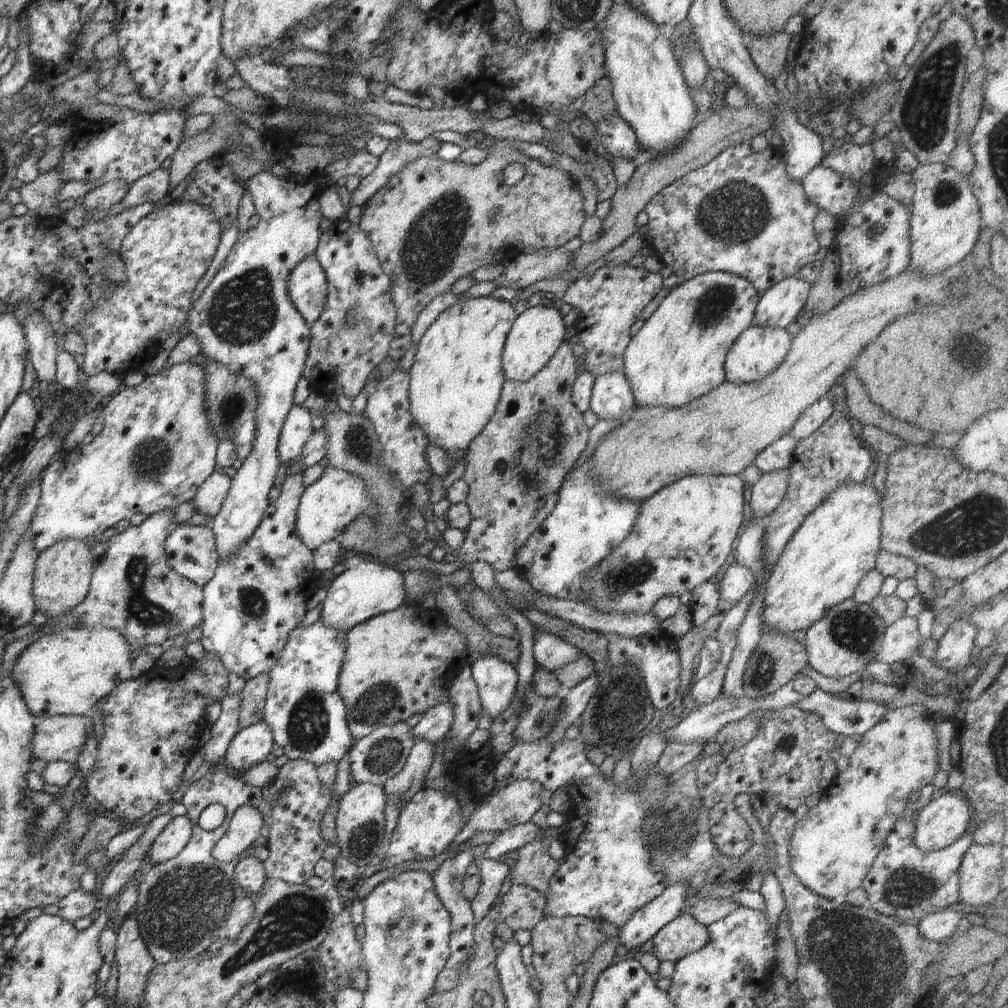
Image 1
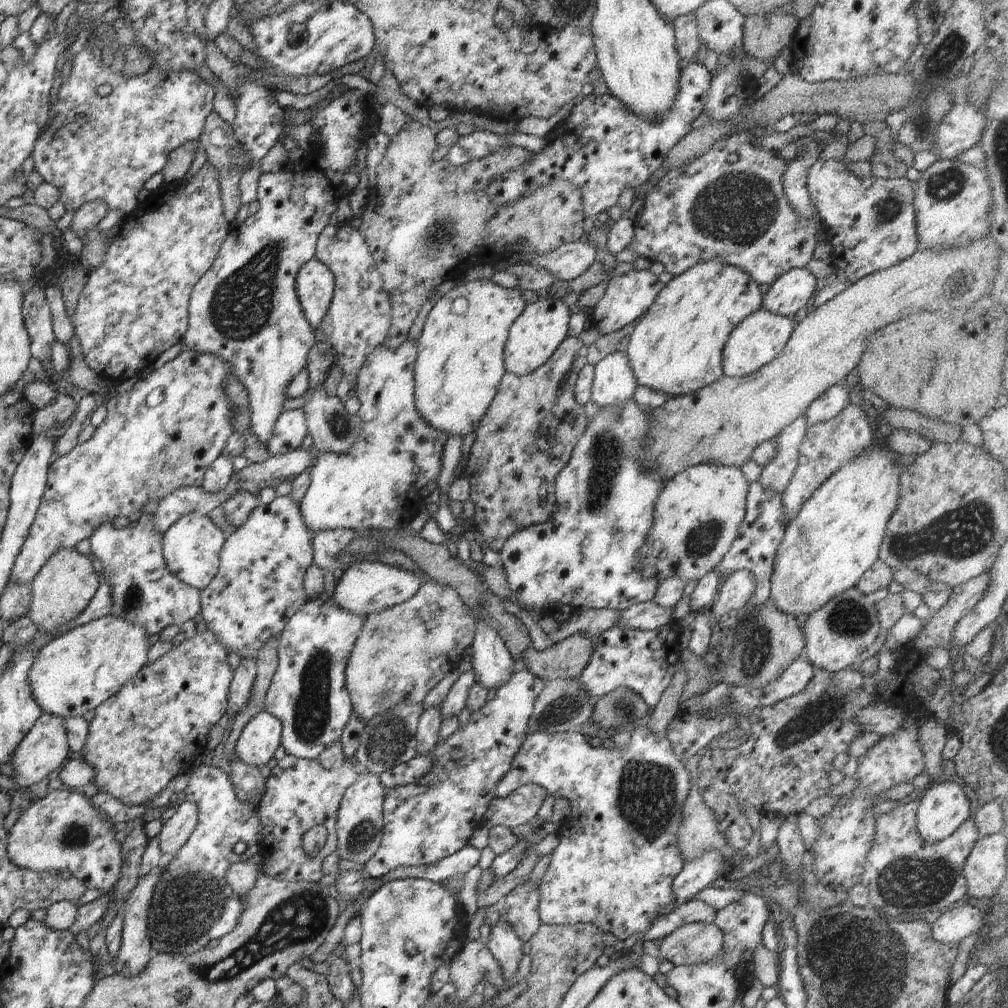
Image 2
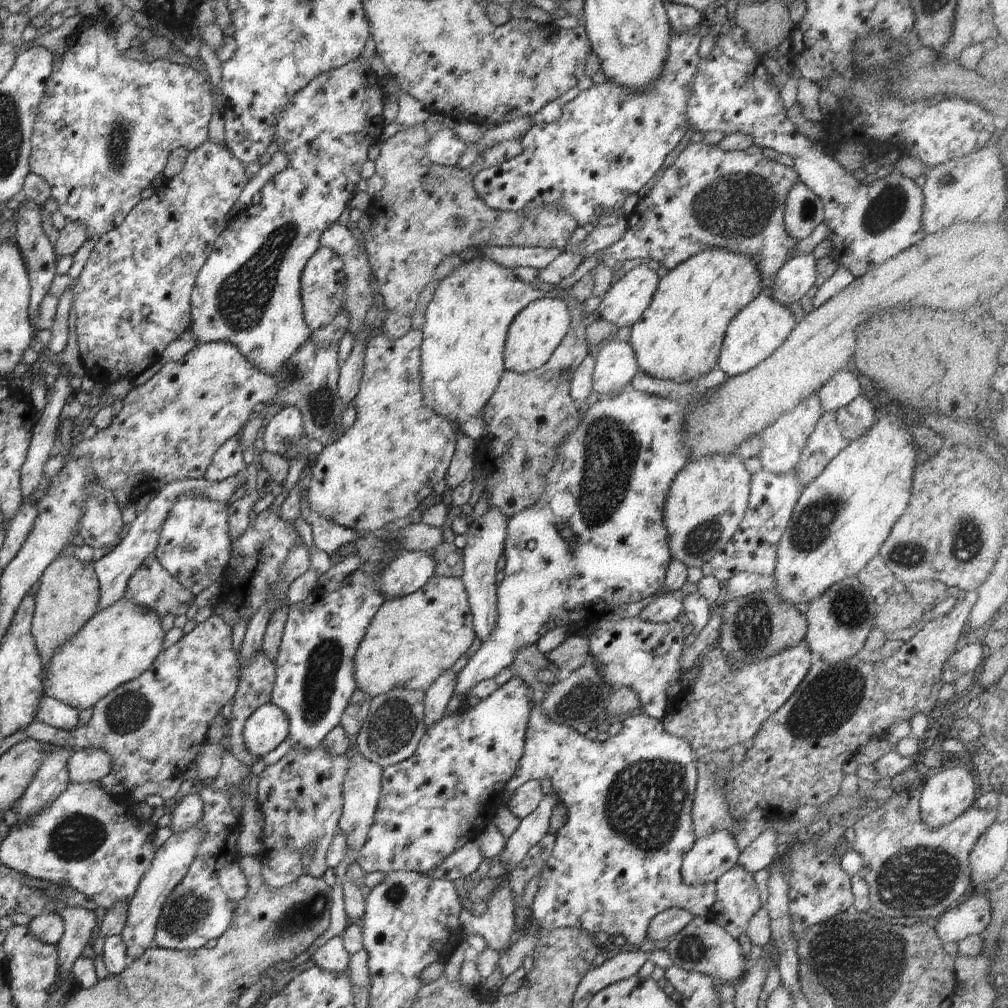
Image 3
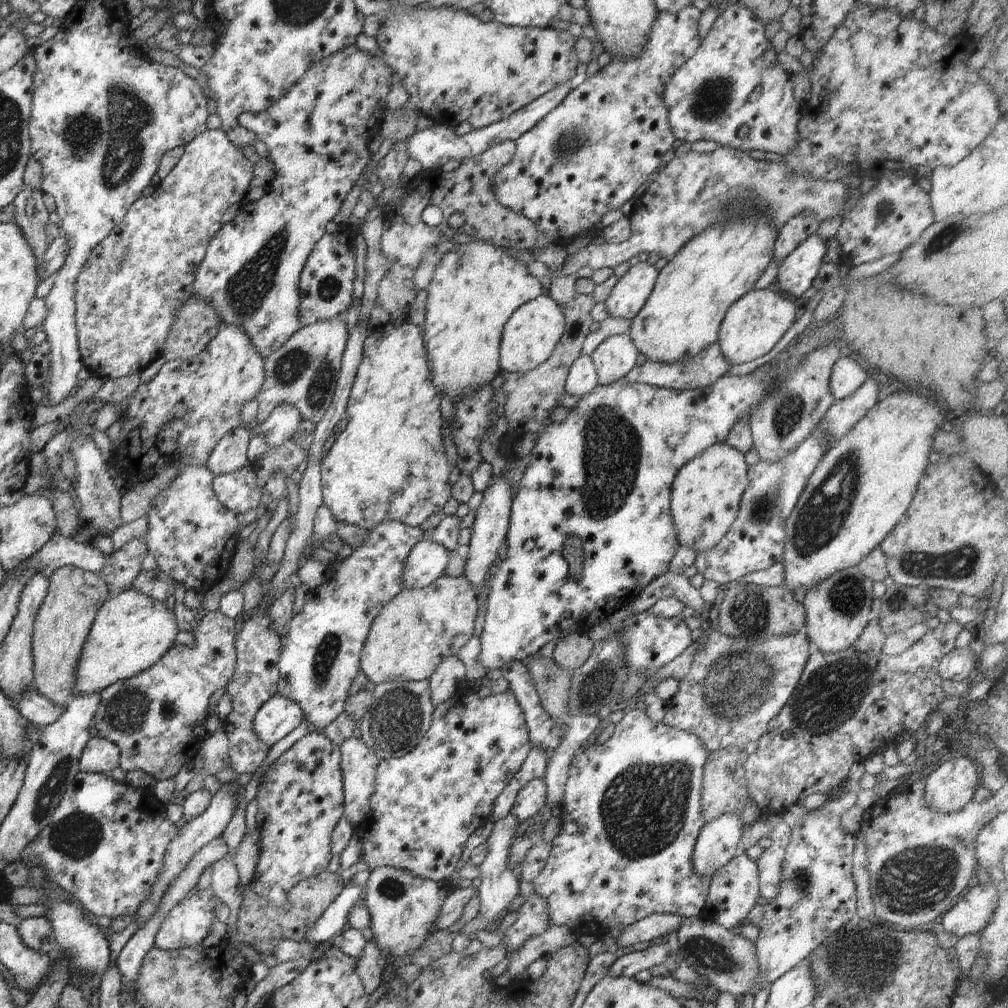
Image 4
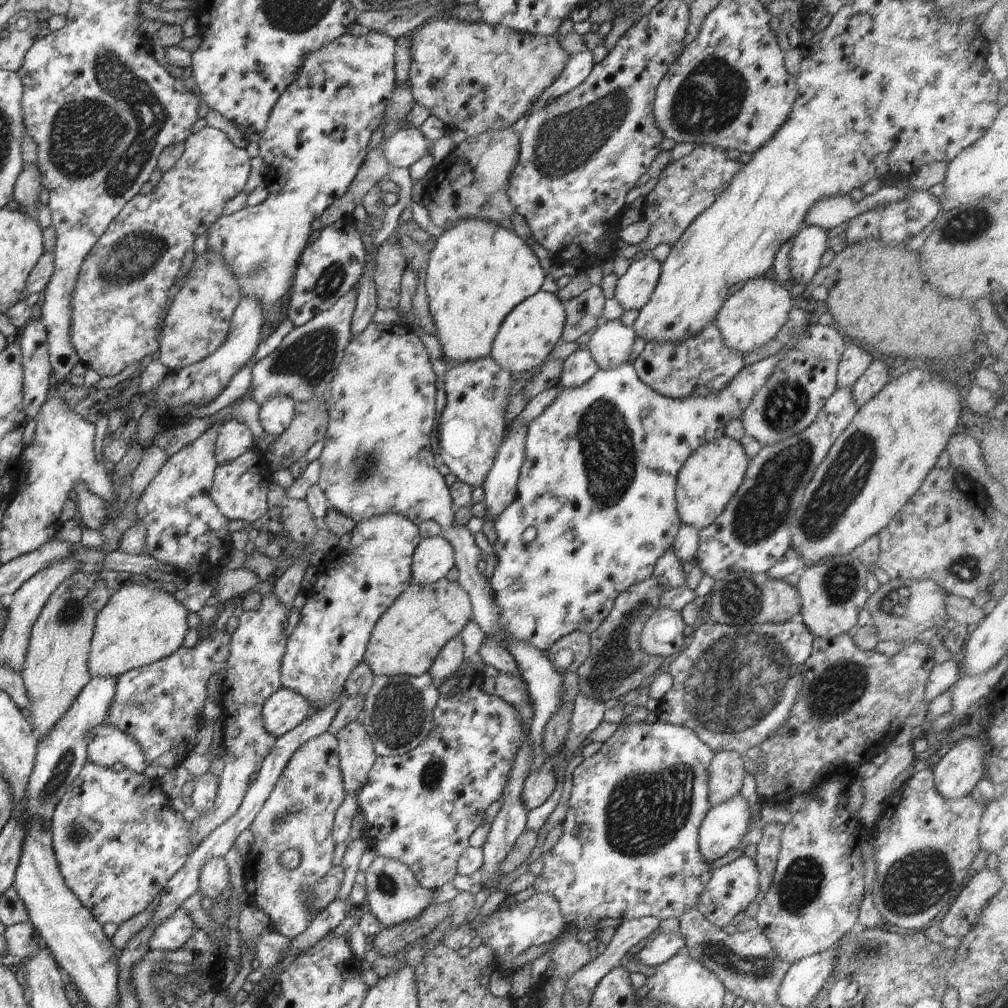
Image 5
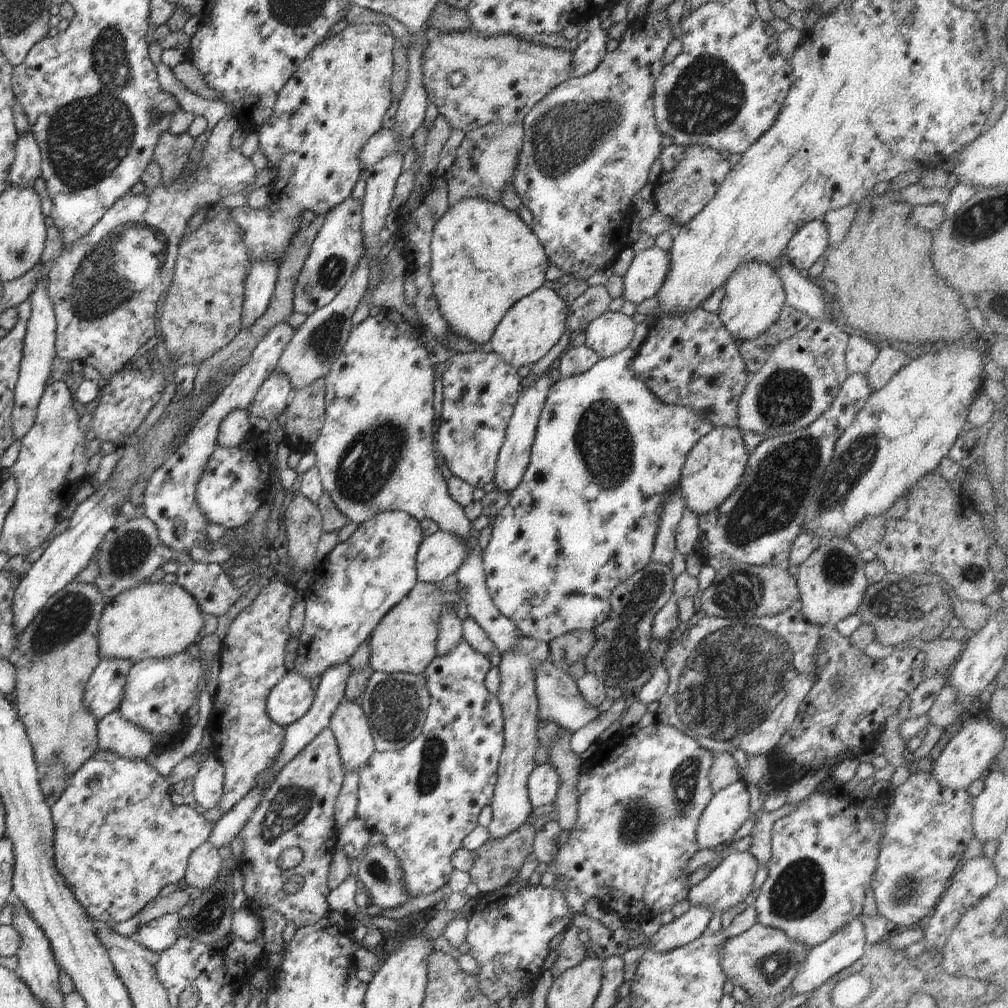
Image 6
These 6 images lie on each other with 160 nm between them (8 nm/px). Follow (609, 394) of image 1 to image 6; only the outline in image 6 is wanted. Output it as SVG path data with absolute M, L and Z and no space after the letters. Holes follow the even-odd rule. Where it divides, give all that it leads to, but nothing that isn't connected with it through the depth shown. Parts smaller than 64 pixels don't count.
M607 311L592 320L585 329L585 346L599 359L606 359L630 347L637 324L620 312Z

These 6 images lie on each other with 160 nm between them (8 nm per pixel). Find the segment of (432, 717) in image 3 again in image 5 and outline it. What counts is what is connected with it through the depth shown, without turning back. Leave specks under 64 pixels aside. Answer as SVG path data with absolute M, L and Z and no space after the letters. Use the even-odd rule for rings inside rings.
M461 635L450 638L442 646L438 656L432 662L432 667L428 670L428 674L434 680L435 686L440 686L448 676L452 676L452 674L456 674L460 670L464 659L464 648Z

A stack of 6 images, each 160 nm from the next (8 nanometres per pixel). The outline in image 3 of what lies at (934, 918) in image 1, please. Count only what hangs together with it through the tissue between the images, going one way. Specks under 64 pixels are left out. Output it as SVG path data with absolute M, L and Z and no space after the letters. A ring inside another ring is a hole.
M971 891L955 908L940 916L934 930L942 943L958 943L983 933L991 924L991 918L990 900Z

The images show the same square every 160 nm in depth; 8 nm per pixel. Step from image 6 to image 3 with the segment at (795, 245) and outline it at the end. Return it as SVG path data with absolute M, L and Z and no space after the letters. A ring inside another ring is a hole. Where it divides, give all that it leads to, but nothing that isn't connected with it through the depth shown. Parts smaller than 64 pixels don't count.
M797 254L790 258L773 278L772 298L789 308L790 304L799 303L808 290L815 286L817 280L816 258L812 254Z

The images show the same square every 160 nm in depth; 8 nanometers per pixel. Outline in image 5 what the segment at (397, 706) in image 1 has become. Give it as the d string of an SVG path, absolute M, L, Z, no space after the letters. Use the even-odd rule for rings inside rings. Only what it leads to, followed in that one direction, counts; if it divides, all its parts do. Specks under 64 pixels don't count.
M443 579L426 585L412 583L376 622L363 662L375 676L421 676L428 673L442 646L450 638L459 636L472 621L470 596L457 581Z

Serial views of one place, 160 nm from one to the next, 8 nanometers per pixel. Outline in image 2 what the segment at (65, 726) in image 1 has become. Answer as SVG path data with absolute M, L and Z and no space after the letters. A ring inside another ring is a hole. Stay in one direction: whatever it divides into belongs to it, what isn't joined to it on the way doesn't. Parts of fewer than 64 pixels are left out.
M43 712L13 752L11 761L16 775L12 778L20 785L21 790L25 790L62 766L62 762L70 755L72 754L63 717Z

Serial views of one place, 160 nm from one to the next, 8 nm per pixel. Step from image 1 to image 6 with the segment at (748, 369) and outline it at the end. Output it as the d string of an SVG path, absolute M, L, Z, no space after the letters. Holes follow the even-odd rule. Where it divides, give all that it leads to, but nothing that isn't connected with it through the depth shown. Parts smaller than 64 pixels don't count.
M750 260L740 264L724 282L725 294L716 314L736 342L750 341L761 336L780 317L785 291L776 264Z

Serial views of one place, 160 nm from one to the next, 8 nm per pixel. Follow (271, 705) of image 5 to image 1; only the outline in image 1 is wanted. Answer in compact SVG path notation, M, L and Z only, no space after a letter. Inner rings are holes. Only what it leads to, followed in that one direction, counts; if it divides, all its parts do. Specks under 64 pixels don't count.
M263 720L240 728L226 751L224 767L244 773L254 765L265 761L272 748L274 748L273 734Z

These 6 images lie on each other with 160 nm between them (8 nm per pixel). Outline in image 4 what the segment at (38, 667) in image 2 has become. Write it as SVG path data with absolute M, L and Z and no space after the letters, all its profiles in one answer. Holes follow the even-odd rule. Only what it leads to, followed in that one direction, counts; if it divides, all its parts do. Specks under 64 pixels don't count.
M128 588L110 596L98 610L76 666L74 692L102 693L108 686L151 668L172 646L179 633L176 616L165 602Z

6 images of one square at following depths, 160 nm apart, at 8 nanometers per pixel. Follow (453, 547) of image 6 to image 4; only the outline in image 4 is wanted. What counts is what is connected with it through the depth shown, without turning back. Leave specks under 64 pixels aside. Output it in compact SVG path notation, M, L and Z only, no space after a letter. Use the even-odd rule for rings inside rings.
M421 541L410 550L404 562L402 589L420 589L445 574L450 560L449 551L431 541Z

